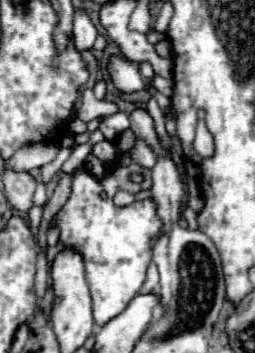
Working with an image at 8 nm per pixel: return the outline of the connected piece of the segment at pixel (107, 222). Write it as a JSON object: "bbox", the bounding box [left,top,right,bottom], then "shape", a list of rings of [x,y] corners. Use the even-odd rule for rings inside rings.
{"bbox":[56,130,160,326],"shape":[[[132,130],[122,132],[118,138],[118,146],[122,152],[118,168],[102,182],[96,182],[88,172],[80,172],[72,182],[72,194],[66,206],[56,214],[56,222],[60,226],[60,242],[64,246],[76,248],[84,258],[96,326],[102,326],[118,316],[126,308],[126,304],[130,304],[130,300],[138,294],[146,280],[146,268],[152,254],[150,242],[160,230],[160,218],[152,200],[140,200],[126,208],[116,208],[112,204],[112,196],[118,190],[138,194],[140,190],[148,190],[152,184],[150,170],[134,164],[128,156],[134,140],[136,136]],[[130,174],[140,174],[144,180],[140,184],[134,184],[130,182]],[[100,192],[106,192],[108,196],[100,198]]]}

